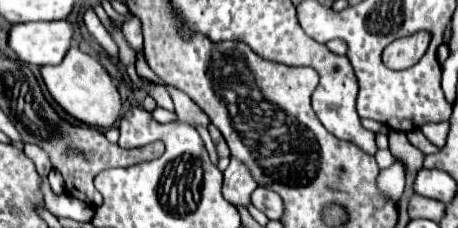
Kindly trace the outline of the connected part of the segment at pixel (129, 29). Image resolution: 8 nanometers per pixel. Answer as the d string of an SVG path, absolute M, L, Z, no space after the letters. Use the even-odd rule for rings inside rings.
M135 16L127 18L127 22L123 24L123 36L125 36L125 40L129 42L129 46L135 52L143 50L143 34L141 34L141 22L139 22L139 18L135 18Z

